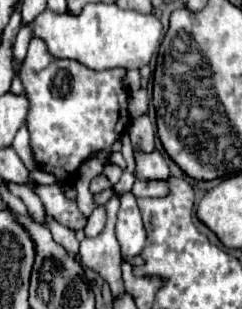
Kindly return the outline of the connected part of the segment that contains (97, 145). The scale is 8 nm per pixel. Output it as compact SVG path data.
M33 38L21 68L21 80L31 102L27 128L33 160L43 172L53 174L59 181L51 186L35 186L35 194L41 198L47 216L71 230L83 230L87 218L79 212L77 202L65 196L65 184L85 160L109 150L119 140L125 126L121 118L127 118L129 124L129 94L123 84L125 70L111 68L97 72L75 60L57 60L45 50L45 42Z

